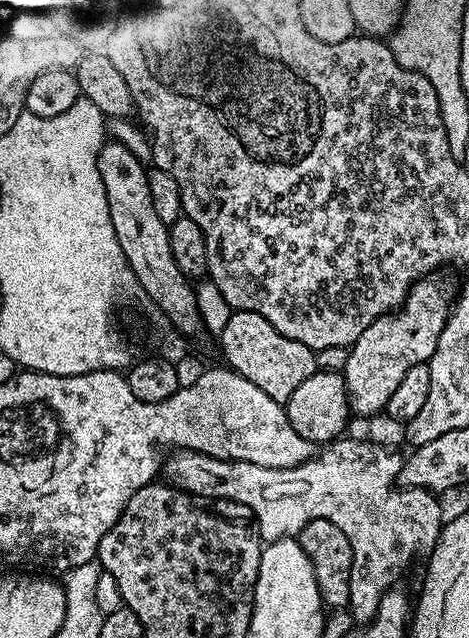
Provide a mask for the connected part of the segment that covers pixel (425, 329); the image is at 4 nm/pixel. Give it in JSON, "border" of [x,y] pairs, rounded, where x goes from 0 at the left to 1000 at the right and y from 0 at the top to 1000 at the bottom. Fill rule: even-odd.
{"border":[[[923,433],[900,436],[872,455],[846,491],[804,498],[783,520],[742,544],[744,556],[731,585],[744,641],[755,650],[772,649],[778,655],[793,649],[810,650],[842,608],[851,608],[859,589],[868,589],[876,577],[908,572],[915,560],[932,550],[936,527],[957,500],[962,461],[957,467],[955,451],[928,437]]]}

